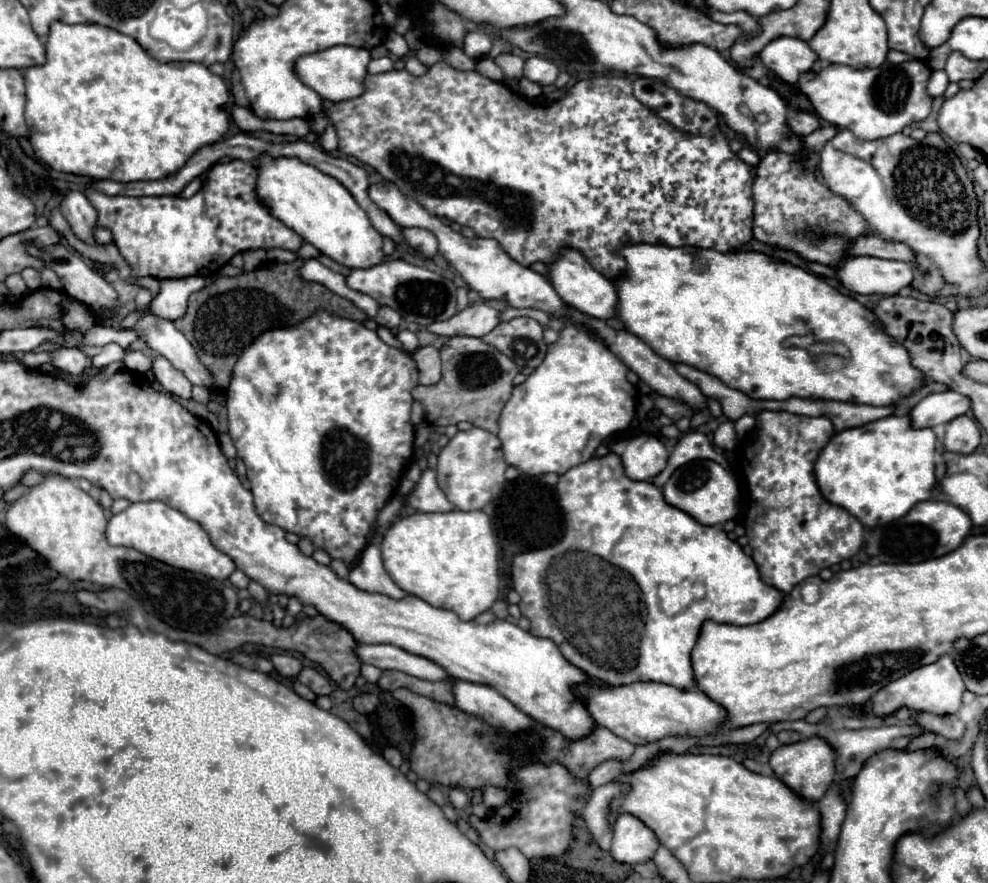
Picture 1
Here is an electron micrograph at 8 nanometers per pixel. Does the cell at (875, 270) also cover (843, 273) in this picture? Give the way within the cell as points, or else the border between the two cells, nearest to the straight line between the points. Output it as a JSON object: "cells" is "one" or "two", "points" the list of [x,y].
{"cells":"one","points":[[859,268]]}

